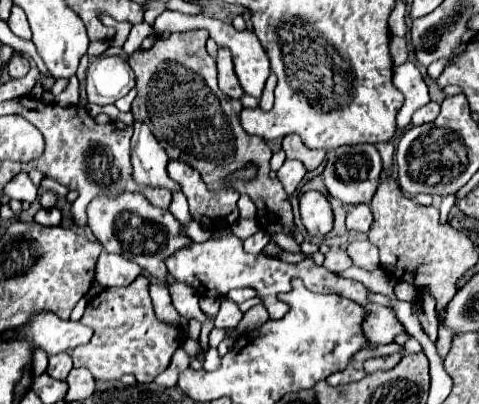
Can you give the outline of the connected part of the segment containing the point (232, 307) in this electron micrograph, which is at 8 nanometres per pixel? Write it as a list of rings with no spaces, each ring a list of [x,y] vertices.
[[[222,298],[222,306],[220,306],[220,312],[218,312],[214,324],[218,328],[236,328],[240,318],[242,318],[242,312],[240,312],[238,304],[234,304],[228,298]]]

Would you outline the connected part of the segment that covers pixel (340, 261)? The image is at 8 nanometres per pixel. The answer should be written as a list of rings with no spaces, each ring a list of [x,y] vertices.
[[[330,248],[326,252],[326,268],[330,272],[340,272],[340,270],[346,270],[350,266],[352,266],[352,260],[346,254],[346,250],[342,250],[342,248]]]

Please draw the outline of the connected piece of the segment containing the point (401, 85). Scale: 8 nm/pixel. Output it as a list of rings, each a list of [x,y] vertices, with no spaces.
[[[404,62],[402,66],[394,68],[394,84],[404,94],[404,106],[398,112],[398,128],[406,128],[410,124],[412,114],[430,102],[426,80],[420,68],[414,62]]]

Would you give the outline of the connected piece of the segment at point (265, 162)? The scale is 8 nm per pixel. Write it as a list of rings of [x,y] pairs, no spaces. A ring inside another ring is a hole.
[[[190,30],[176,32],[168,40],[156,40],[154,48],[148,52],[134,52],[130,56],[130,66],[136,74],[138,96],[132,104],[132,114],[136,120],[144,120],[150,124],[148,128],[156,136],[158,144],[166,150],[170,160],[182,160],[188,166],[196,168],[206,182],[206,186],[220,186],[222,176],[230,176],[244,168],[244,164],[254,162],[258,166],[258,174],[252,180],[228,180],[240,194],[248,194],[258,208],[258,220],[262,228],[272,232],[292,234],[294,218],[288,202],[288,194],[284,192],[278,180],[272,180],[270,174],[270,158],[272,150],[258,136],[250,136],[238,122],[242,104],[240,100],[232,100],[224,96],[218,88],[216,80],[216,62],[206,52],[208,32]]]

